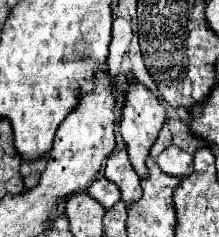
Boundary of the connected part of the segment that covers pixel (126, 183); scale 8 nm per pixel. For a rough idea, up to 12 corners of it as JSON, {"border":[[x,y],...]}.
{"border":[[126,150],[112,152],[106,178],[112,180],[126,204],[140,200],[140,176]]}

